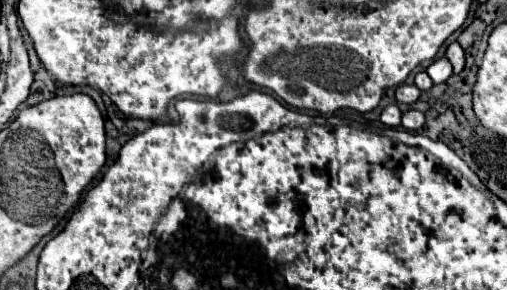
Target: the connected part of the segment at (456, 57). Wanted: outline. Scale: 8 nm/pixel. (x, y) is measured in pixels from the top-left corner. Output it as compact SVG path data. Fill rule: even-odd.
M454 42L454 44L448 46L448 50L446 50L446 58L452 62L452 66L454 66L454 74L460 74L462 68L464 68L464 64L466 64L466 58L464 58L464 50L460 48L458 42Z

